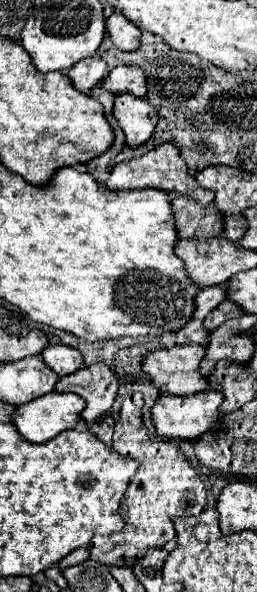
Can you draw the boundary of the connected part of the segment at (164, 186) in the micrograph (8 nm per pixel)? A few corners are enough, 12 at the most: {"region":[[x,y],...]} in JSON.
{"region":[[174,144],[120,162],[108,190],[158,188],[208,206]]}

